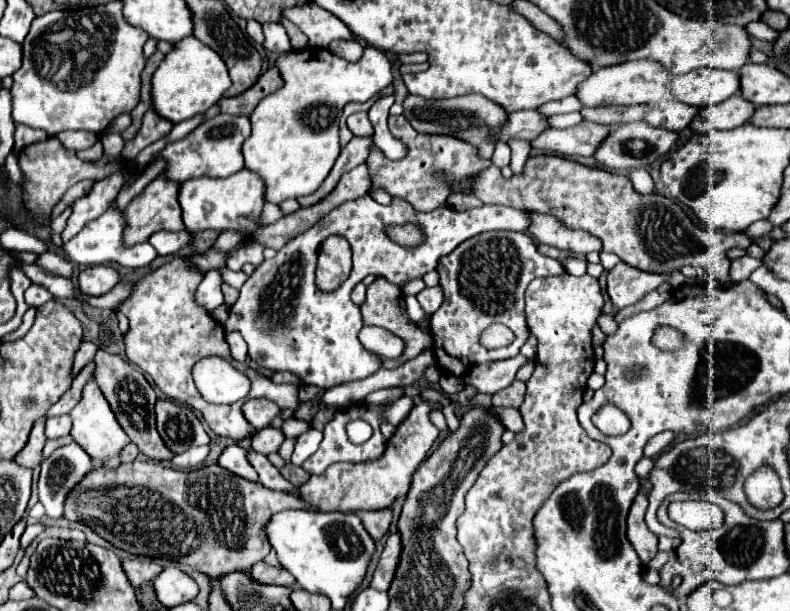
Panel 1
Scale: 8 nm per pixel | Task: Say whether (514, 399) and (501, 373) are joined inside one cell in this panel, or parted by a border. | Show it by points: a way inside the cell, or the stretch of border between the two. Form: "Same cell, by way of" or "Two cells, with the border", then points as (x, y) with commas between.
Two cells, with the border (492, 395), (495, 394), (495, 392), (499, 392), (499, 390), (504, 390), (507, 386), (510, 386), (516, 379)

